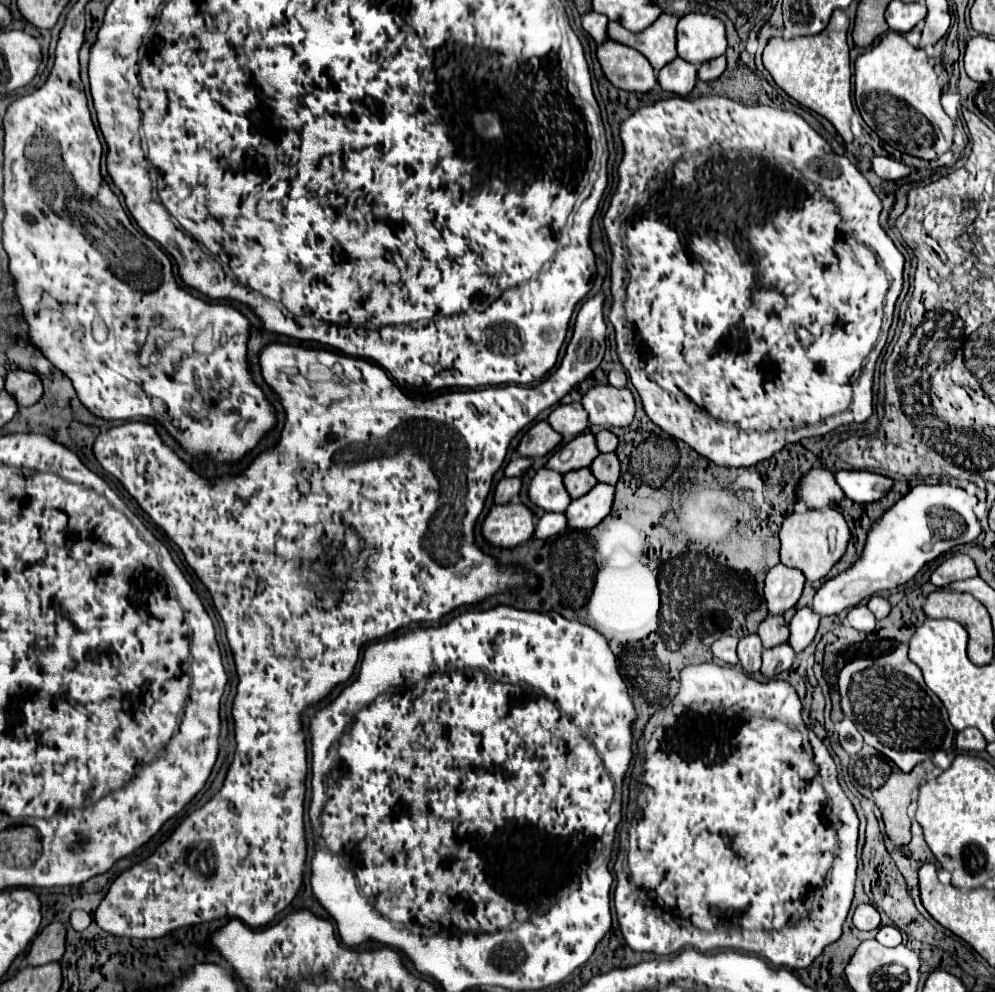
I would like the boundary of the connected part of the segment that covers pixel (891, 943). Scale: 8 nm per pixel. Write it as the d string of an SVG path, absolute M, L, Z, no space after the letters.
M881 927L877 933L877 941L885 947L897 947L901 943L901 933L897 927Z

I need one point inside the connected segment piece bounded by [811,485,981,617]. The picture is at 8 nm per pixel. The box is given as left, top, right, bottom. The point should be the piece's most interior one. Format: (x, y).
(931, 519)

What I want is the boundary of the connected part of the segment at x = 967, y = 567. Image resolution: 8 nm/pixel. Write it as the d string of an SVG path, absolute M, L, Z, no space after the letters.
M957 553L957 555L945 559L935 569L935 573L931 575L931 583L943 589L943 587L949 587L955 581L963 581L963 579L977 577L977 575L979 575L979 571L977 571L975 561L965 553Z

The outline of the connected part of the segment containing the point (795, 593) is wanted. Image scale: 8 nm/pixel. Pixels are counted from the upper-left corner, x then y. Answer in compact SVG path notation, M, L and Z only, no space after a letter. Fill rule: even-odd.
M783 563L775 565L765 577L765 601L769 613L785 613L791 609L803 591L803 571L797 567L787 567Z

